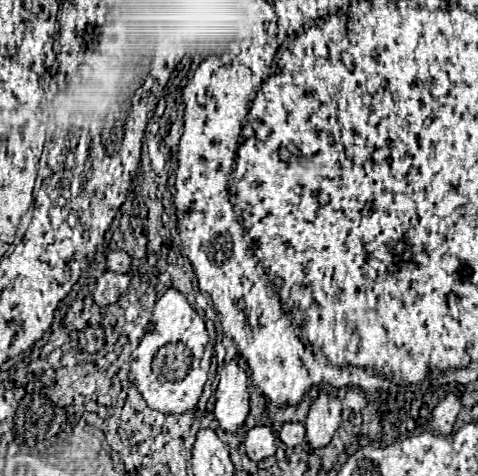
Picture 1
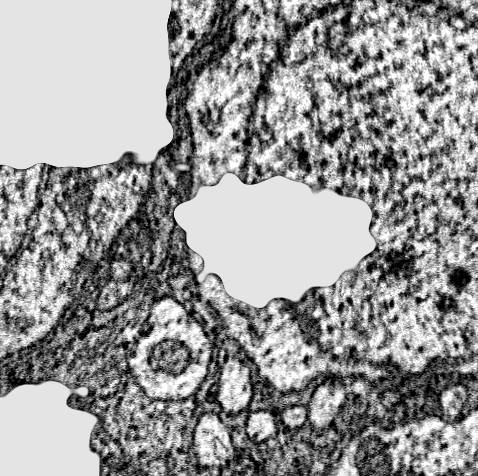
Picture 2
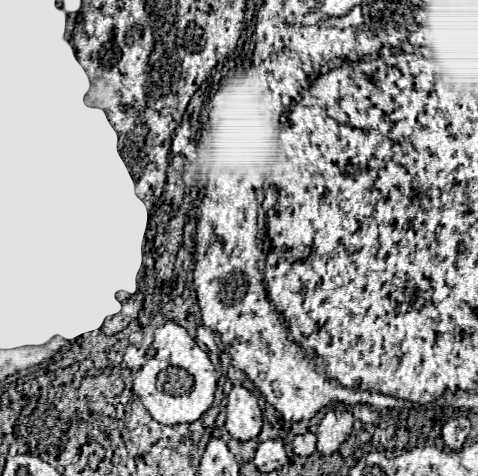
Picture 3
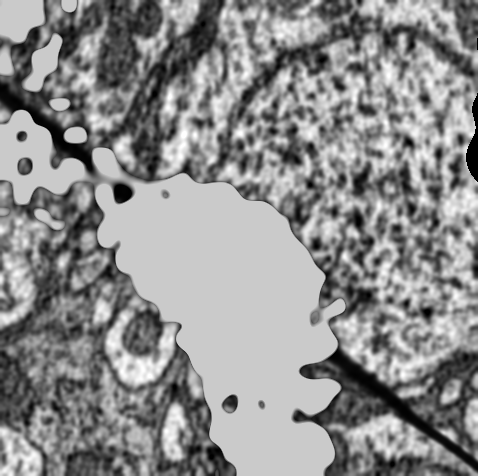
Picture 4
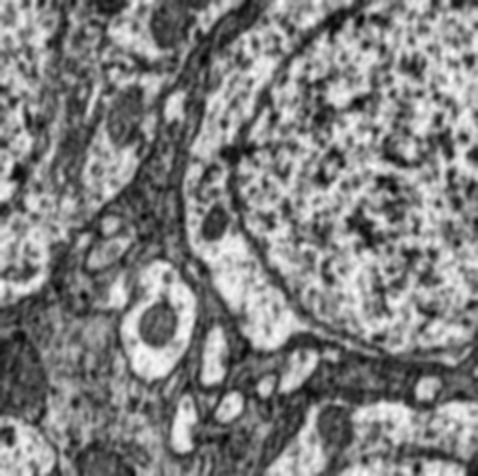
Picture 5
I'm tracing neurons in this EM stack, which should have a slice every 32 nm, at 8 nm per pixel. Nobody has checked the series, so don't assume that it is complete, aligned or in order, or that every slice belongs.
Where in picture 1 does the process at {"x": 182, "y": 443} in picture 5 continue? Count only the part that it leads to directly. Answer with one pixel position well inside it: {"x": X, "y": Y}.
{"x": 212, "y": 466}

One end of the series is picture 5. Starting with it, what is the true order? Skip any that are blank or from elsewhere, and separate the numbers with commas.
5, 4, 3, 2, 1

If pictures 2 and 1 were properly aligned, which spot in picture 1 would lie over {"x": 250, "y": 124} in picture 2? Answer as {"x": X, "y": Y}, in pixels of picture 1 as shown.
{"x": 246, "y": 122}

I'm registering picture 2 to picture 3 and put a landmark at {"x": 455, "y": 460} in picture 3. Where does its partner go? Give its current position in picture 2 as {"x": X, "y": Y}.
{"x": 456, "y": 427}

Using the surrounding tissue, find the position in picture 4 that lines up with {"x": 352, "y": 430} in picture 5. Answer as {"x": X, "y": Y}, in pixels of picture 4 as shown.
{"x": 347, "y": 450}

